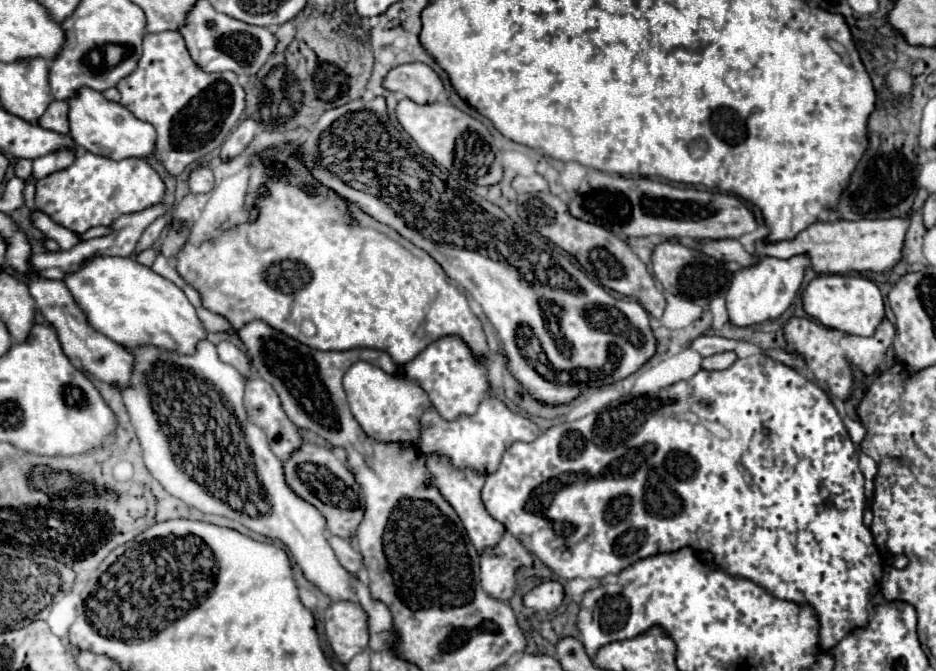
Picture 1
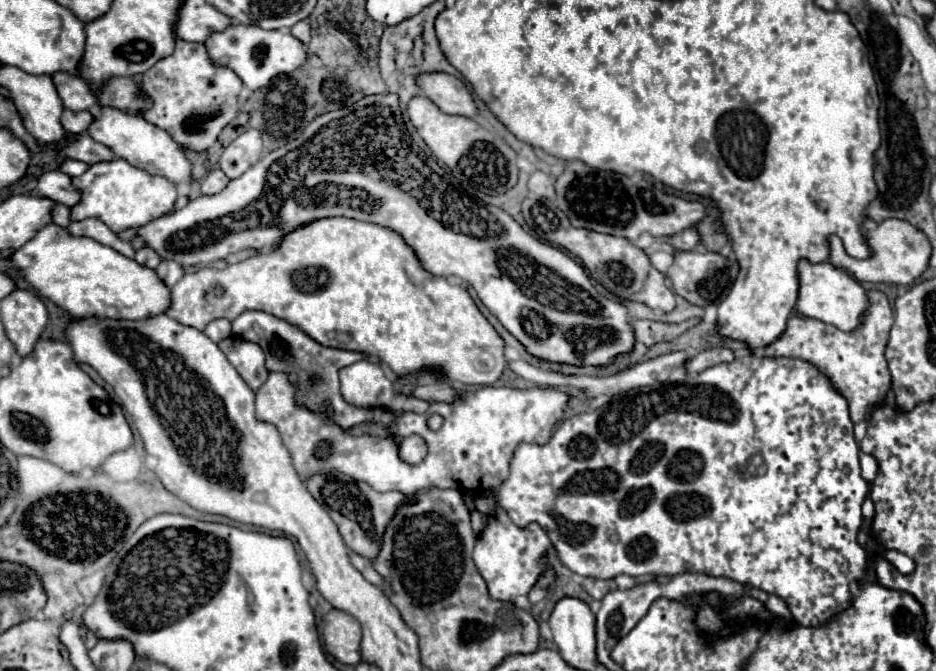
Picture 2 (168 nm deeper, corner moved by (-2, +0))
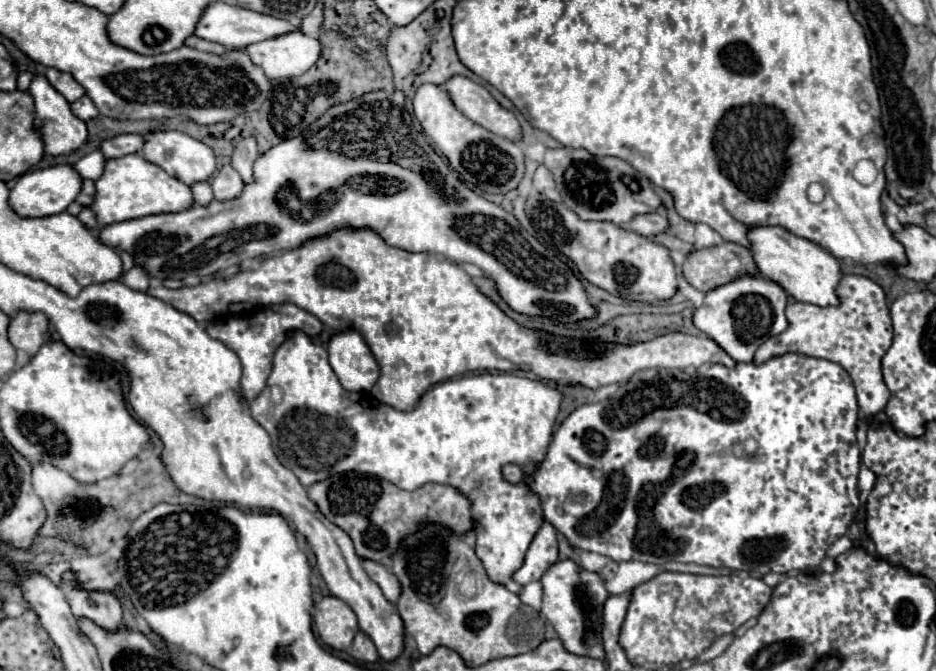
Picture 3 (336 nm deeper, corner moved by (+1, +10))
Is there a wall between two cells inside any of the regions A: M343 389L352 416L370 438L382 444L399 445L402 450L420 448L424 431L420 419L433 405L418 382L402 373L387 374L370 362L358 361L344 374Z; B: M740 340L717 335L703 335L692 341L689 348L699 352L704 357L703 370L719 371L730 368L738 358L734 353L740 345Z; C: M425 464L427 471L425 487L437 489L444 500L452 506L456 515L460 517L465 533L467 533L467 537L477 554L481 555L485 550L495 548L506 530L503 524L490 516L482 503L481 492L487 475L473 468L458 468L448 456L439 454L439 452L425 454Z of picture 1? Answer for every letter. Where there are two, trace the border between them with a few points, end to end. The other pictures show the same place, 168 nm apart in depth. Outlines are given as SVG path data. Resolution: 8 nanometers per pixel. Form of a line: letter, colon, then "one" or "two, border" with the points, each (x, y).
A: one
B: two, border (733, 351), (721, 351), (704, 357)
C: one

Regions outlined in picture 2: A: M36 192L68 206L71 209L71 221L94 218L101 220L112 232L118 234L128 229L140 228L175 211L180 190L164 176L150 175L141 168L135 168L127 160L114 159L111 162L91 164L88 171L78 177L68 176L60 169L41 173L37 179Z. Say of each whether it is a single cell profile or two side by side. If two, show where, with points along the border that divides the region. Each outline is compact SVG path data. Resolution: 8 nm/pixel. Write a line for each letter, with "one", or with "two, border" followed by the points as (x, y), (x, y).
A: two, border (73, 177), (71, 182), (80, 193), (80, 200), (70, 208)

